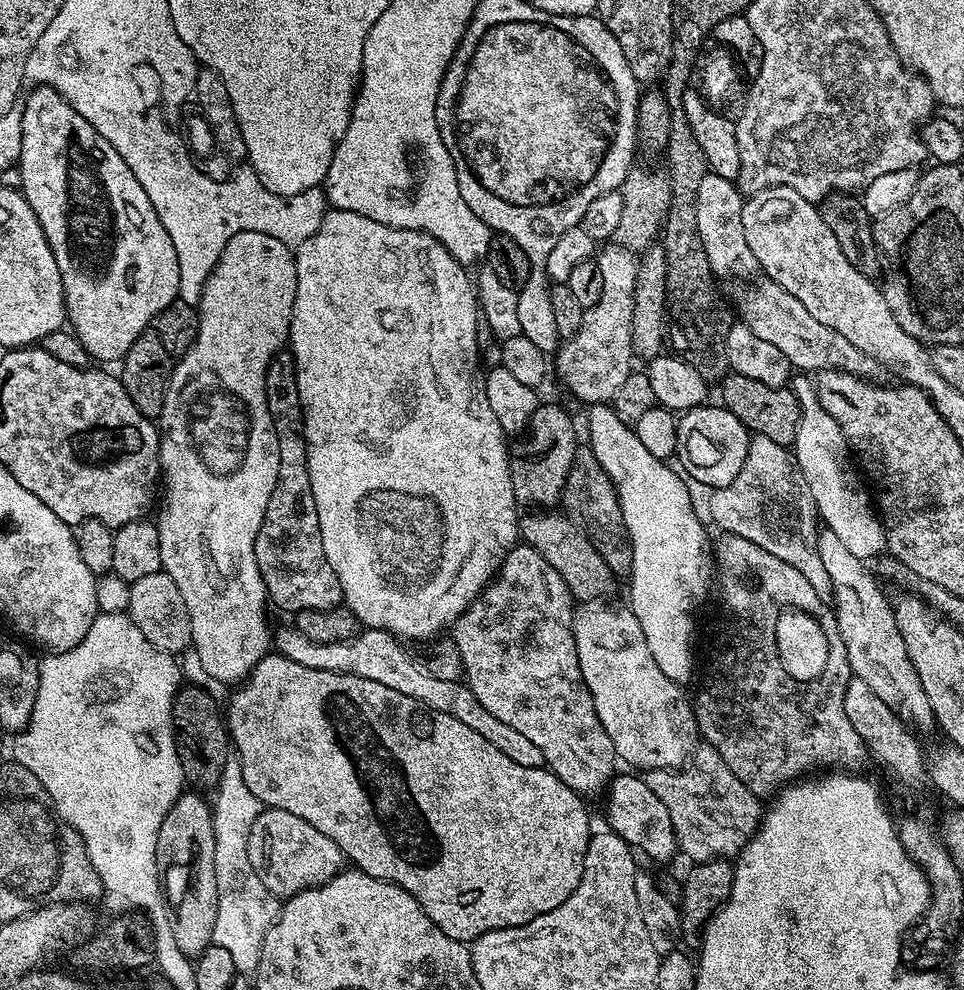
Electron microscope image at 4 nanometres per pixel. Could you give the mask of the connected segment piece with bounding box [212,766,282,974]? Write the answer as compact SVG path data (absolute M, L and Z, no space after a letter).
M239 767L224 769L218 785L220 801L215 801L216 845L214 846L214 874L218 882L218 918L214 922L212 943L222 946L234 958L237 973L252 974L262 954L262 942L268 927L280 913L281 901L262 886L254 866L250 866L248 835L254 818L262 811L262 805L242 782Z

